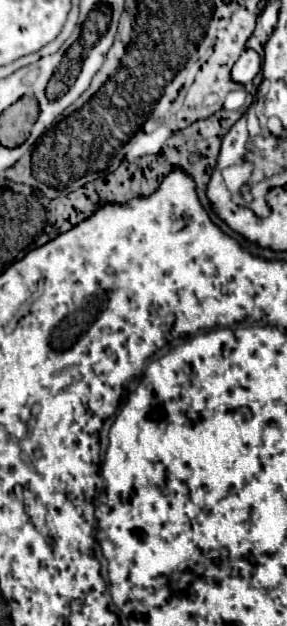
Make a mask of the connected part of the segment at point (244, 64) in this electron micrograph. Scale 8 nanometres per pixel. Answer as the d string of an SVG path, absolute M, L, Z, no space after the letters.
M245 50L231 72L259 72L259 70L261 70L259 54L255 50Z

